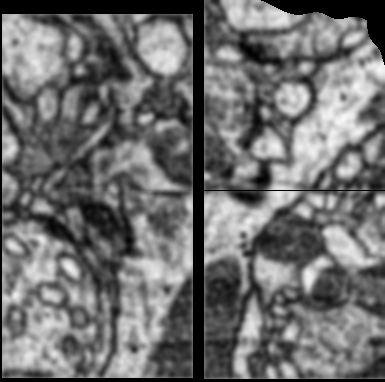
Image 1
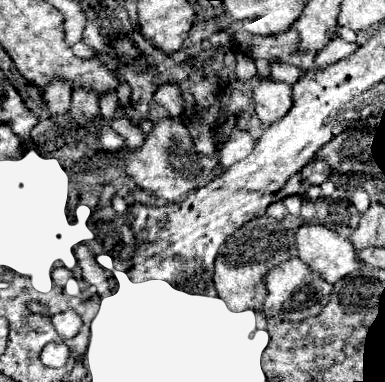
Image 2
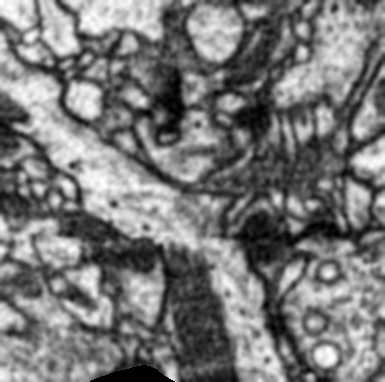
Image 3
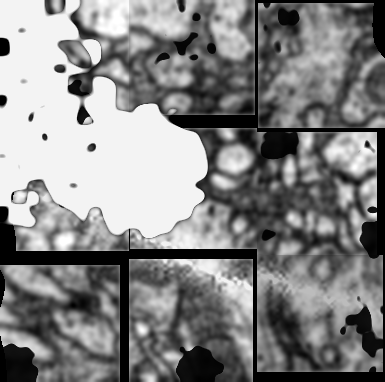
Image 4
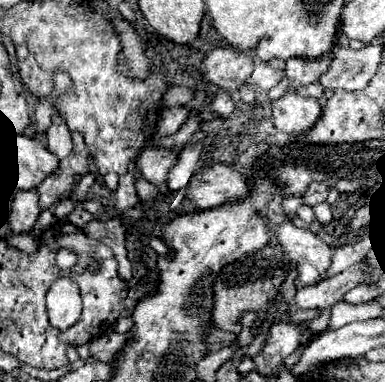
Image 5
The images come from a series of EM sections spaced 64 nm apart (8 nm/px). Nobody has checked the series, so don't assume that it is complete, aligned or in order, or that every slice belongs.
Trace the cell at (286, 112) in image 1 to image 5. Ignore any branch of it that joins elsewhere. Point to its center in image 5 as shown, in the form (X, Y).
(292, 114)

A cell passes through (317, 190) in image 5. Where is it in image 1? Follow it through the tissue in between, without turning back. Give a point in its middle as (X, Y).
(349, 166)

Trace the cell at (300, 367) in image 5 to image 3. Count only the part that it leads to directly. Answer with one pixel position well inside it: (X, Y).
(1, 317)

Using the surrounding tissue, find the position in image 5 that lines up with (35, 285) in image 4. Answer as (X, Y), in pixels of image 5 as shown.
(350, 281)

